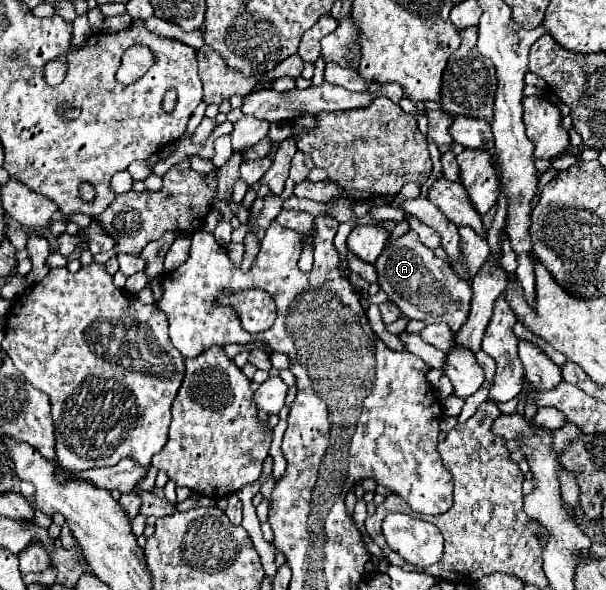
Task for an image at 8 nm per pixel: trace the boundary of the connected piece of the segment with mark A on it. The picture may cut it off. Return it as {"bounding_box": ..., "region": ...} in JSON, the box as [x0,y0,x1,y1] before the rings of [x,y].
{"bounding_box":[375,231,471,333],"region":[[[409,231],[385,249],[375,261],[379,285],[389,295],[389,299],[407,315],[423,323],[447,323],[453,333],[457,333],[469,316],[471,305],[471,285],[455,275],[451,265],[437,259],[435,253],[419,243],[419,237]]]}

